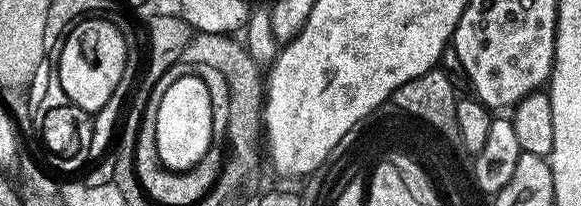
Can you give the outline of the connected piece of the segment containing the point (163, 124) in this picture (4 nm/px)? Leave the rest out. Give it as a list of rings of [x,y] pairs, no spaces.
[[[184,75],[178,78],[158,98],[158,107],[154,110],[152,138],[157,143],[156,152],[160,154],[162,165],[173,172],[190,170],[201,163],[204,152],[210,149],[214,137],[212,124],[212,102],[208,100],[207,89],[201,79]]]

